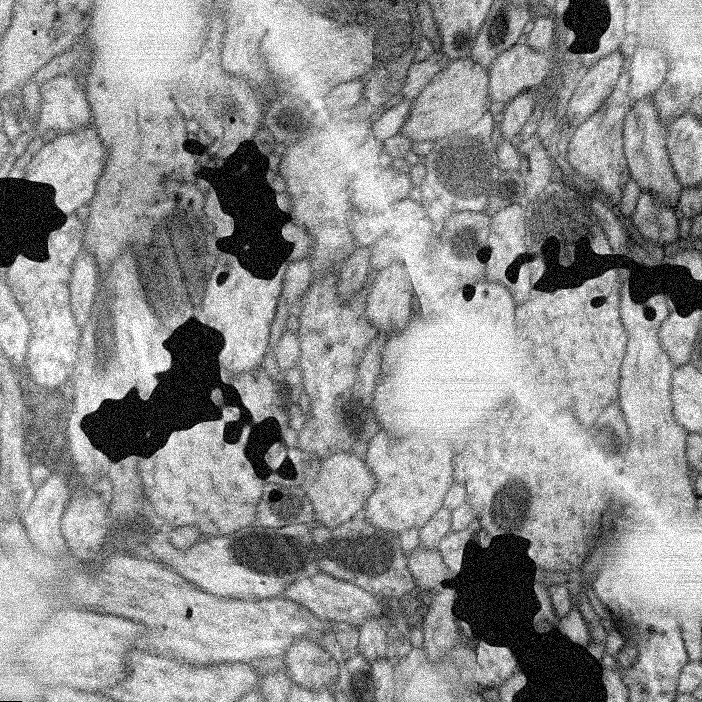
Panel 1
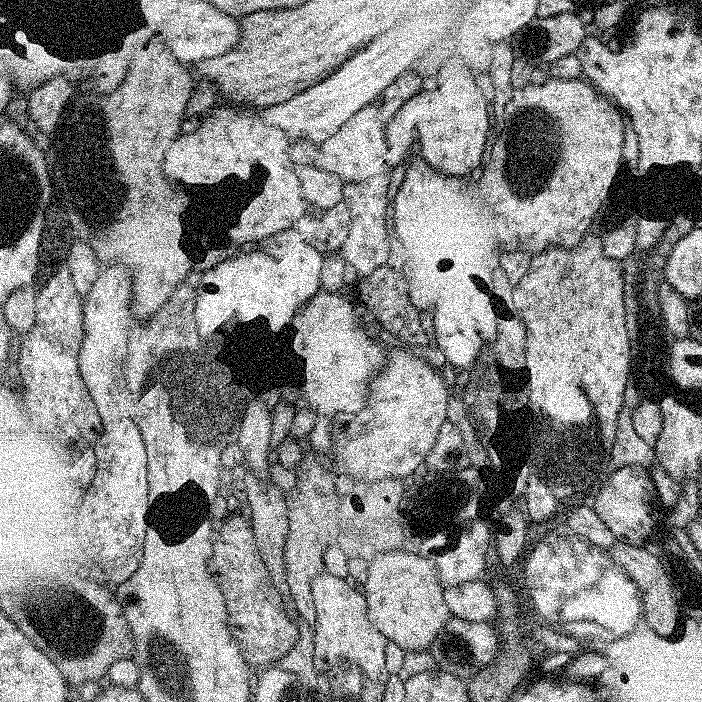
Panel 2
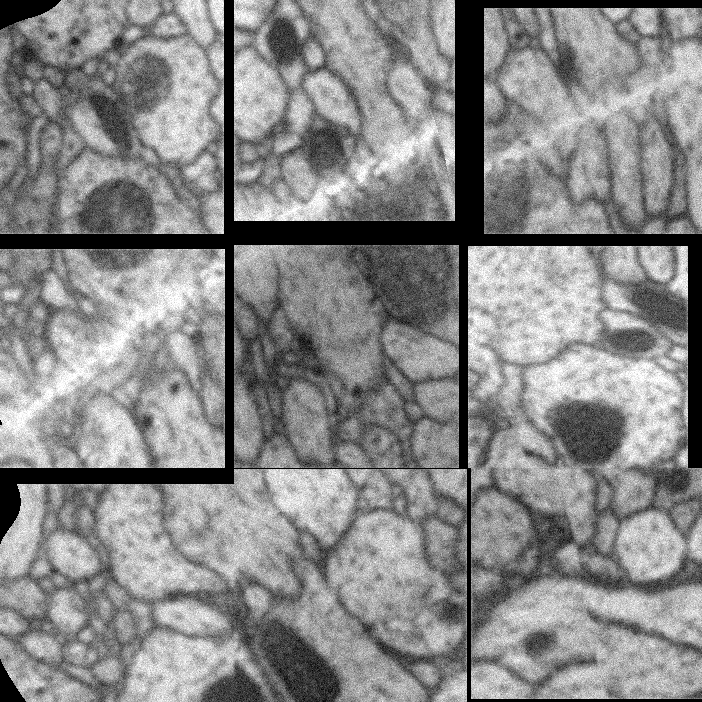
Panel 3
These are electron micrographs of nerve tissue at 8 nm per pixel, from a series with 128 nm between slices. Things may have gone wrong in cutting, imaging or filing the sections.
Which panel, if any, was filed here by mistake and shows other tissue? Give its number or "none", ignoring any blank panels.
none

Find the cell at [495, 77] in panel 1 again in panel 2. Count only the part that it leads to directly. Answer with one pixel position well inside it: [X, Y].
[468, 600]

